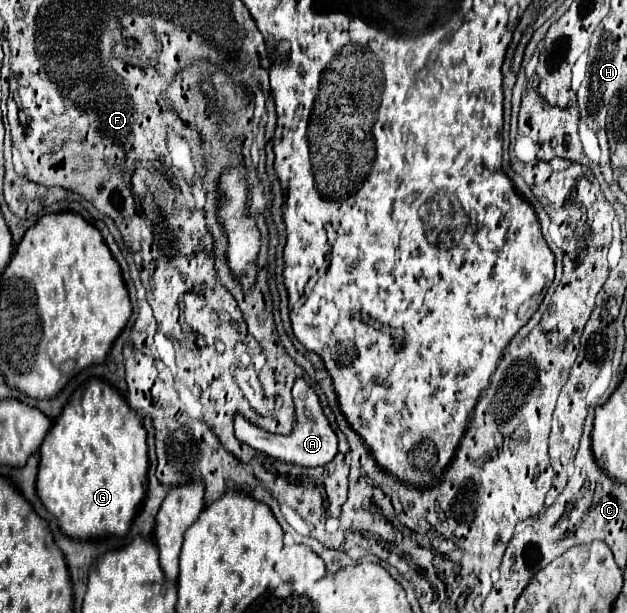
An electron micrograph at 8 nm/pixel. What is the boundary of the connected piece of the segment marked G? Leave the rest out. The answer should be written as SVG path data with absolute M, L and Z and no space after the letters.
M98 379L96 387L88 383L70 397L62 415L42 441L36 493L44 507L58 519L62 533L72 539L90 539L106 533L126 535L146 495L146 473L148 447L142 417L128 407L124 397L110 383Z

